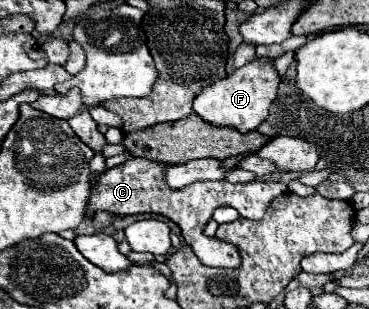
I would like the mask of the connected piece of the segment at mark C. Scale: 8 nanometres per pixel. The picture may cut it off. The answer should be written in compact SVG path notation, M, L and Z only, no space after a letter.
M130 158L128 162L110 168L102 174L96 174L92 178L92 188L88 196L88 208L92 212L110 212L114 216L126 216L126 214L162 214L176 222L182 230L182 236L186 244L192 246L198 260L210 268L238 268L240 266L240 252L234 244L228 244L218 238L210 238L204 234L204 226L212 218L212 212L220 206L232 206L238 210L242 218L260 220L270 206L270 202L288 192L288 186L282 182L250 182L250 184L230 184L226 180L216 182L196 182L182 190L172 190L162 180L166 172L166 164L150 162L144 158Z

